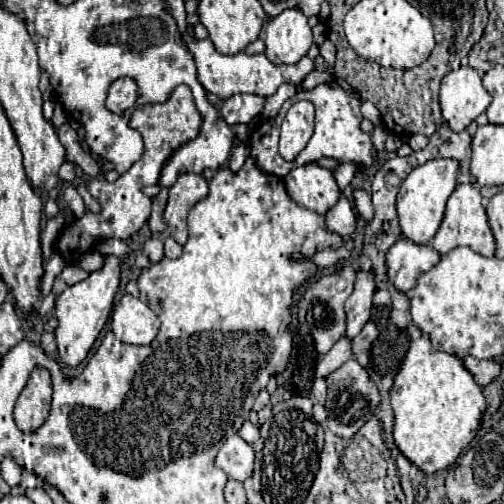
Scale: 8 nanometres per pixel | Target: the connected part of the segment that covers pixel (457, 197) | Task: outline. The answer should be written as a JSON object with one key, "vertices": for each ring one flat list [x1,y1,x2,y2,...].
{"vertices":[[461,183,451,193,451,197,447,201,445,219,443,219,437,235,433,237,431,245,441,255,445,255,447,251,451,251,453,247,459,247,459,245,473,247,473,251,477,251,481,255,495,255,495,237,493,237,493,231,489,227,489,221,487,221,487,215,485,215,485,207,483,207,479,187,475,187,475,183]]}

